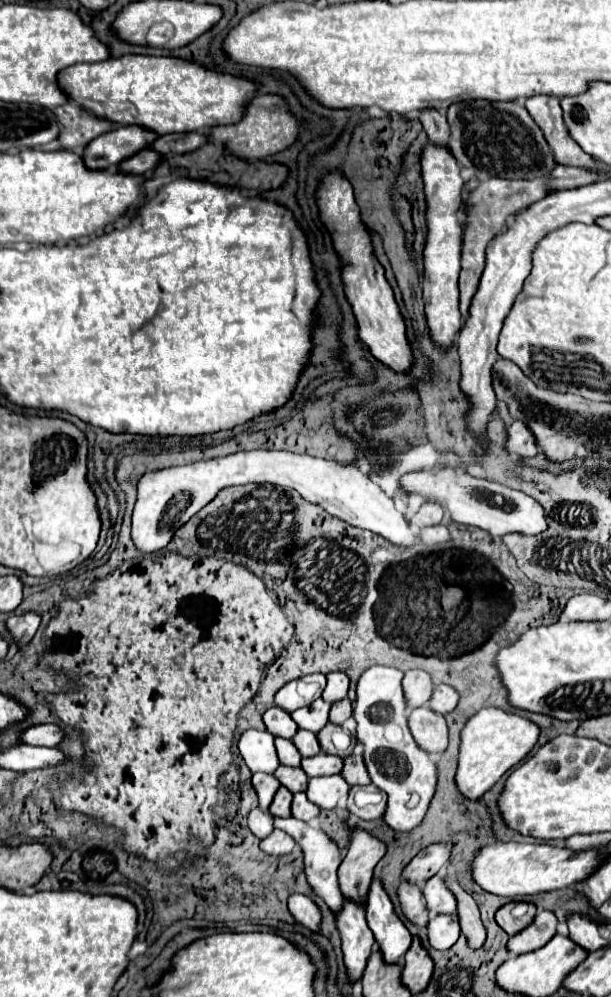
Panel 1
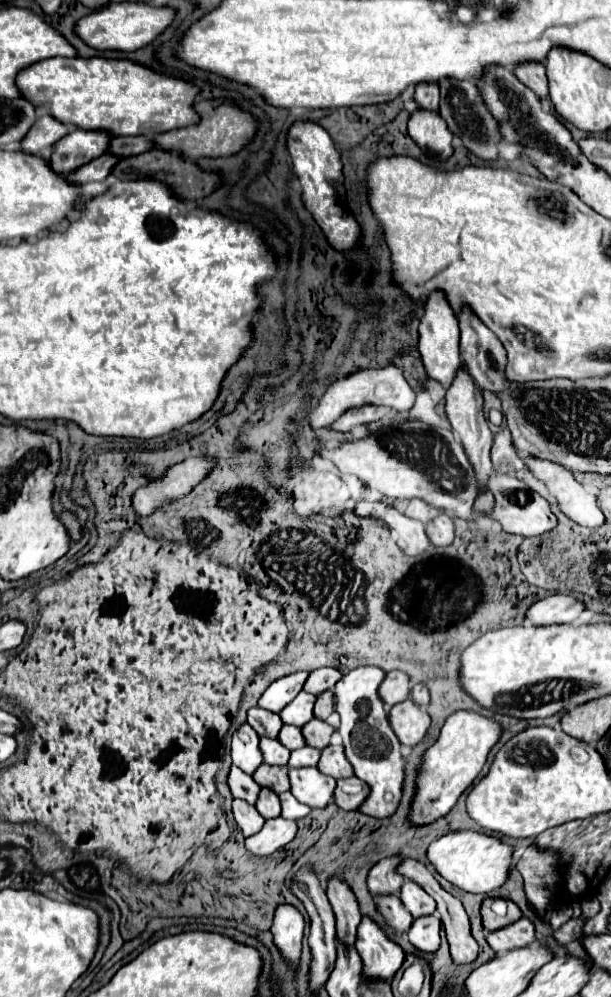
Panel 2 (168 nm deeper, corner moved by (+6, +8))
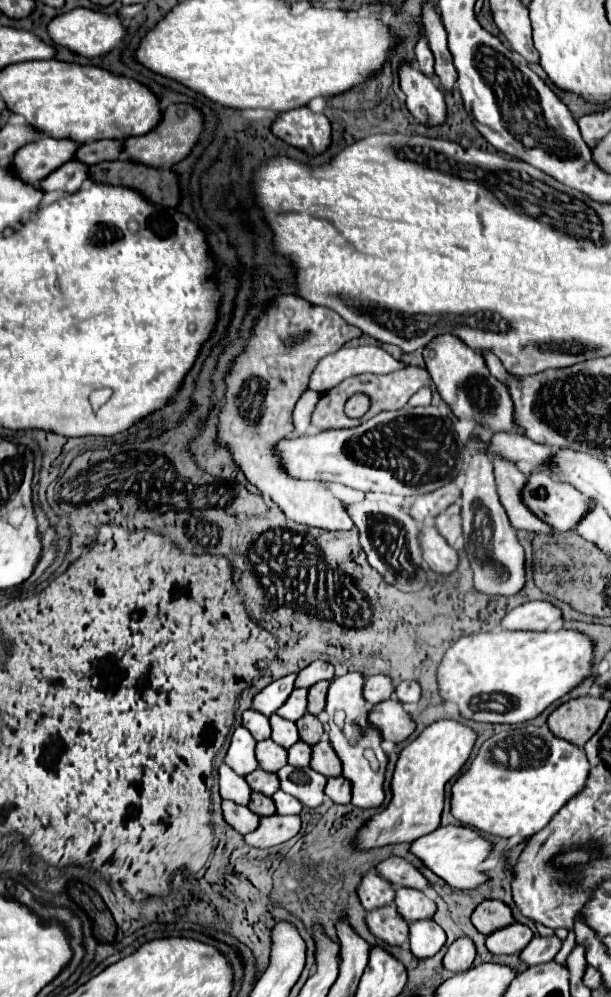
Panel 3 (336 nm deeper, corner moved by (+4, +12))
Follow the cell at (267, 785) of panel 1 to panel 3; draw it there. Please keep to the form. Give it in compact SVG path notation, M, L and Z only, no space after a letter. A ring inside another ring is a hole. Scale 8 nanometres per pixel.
M221 764L219 768L219 792L221 798L235 800L237 804L249 804L251 798L251 788L247 780L235 770L231 770L227 764Z

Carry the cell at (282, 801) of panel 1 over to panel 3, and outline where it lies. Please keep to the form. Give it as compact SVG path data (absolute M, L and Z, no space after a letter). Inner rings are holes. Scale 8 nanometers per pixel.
M253 792L253 794L251 794L251 802L249 802L247 806L249 806L255 814L259 814L259 816L269 816L269 814L275 814L275 812L277 812L275 802L273 802L269 796L261 794L261 792Z

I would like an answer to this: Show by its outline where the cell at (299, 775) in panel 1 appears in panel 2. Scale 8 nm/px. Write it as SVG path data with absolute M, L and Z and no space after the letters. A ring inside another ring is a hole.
M261 764L255 772L253 772L253 780L261 786L261 788L269 788L275 794L281 794L285 790L289 790L289 778L287 778L287 766L267 766Z

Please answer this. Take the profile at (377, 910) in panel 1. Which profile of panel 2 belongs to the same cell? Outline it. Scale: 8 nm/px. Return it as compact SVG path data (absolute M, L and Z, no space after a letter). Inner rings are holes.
M363 918L357 930L355 948L363 960L363 980L391 980L405 960L405 952L385 936L385 932L371 920Z

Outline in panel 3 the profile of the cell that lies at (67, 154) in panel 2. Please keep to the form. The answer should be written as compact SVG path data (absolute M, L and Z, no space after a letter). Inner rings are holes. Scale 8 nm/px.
M39 136L31 144L23 146L11 164L23 172L23 180L31 180L33 184L47 178L51 172L55 172L63 162L69 162L75 158L75 150L79 148L79 142L75 140L55 140L51 136Z

